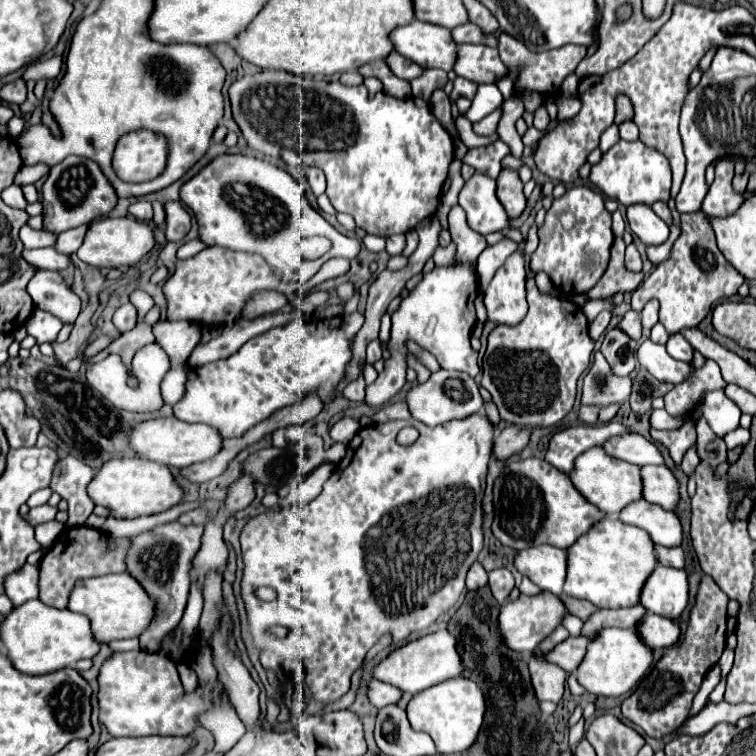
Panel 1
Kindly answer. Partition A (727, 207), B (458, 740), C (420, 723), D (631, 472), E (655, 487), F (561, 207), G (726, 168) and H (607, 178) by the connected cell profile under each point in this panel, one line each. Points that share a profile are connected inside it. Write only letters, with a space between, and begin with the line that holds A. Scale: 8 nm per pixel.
A G
B C
D
E
F
H

